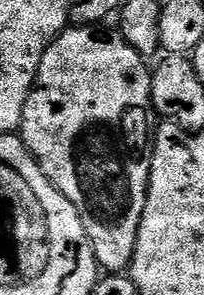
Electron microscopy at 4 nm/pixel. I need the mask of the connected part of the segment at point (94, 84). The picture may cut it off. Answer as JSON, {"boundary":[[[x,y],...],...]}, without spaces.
{"boundary":[[[71,25],[63,30],[58,35],[58,39],[44,52],[44,60],[40,60],[40,68],[34,81],[34,87],[31,88],[28,100],[24,104],[20,137],[22,143],[29,148],[30,155],[34,157],[36,164],[40,164],[44,176],[48,176],[50,183],[76,208],[76,212],[86,229],[88,240],[92,244],[92,252],[96,256],[99,267],[111,275],[118,276],[129,271],[130,261],[134,259],[136,236],[140,232],[140,220],[144,216],[144,204],[150,187],[150,169],[154,155],[152,126],[150,130],[150,118],[152,119],[150,76],[152,70],[147,59],[141,58],[136,52],[136,48],[132,48],[122,39],[121,33],[115,32],[113,29],[111,29],[112,31],[106,29],[102,26]]]}

